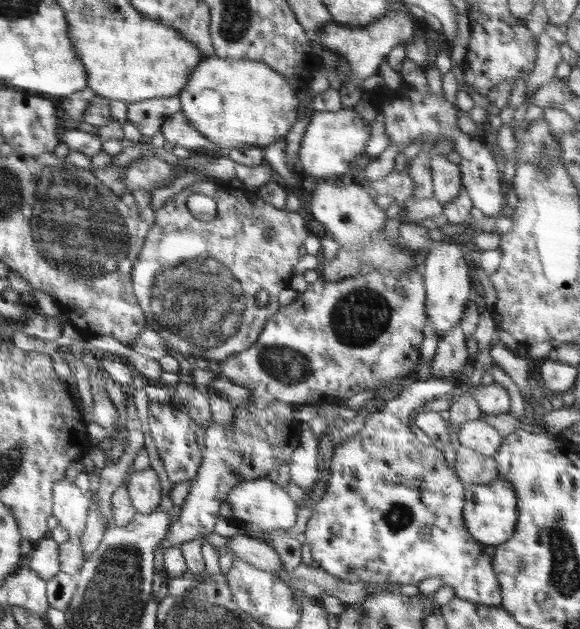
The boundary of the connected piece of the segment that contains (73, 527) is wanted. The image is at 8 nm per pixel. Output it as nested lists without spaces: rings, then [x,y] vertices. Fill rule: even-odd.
[[[68,477],[54,484],[53,515],[69,532],[70,539],[79,540],[87,521],[89,495],[81,491]]]

